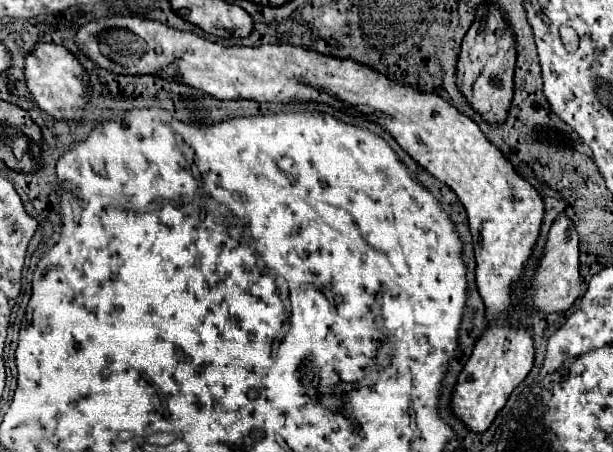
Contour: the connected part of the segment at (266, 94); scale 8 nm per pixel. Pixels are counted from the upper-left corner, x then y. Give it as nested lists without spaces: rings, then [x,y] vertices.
[[[109,16],[97,18],[79,28],[75,34],[75,44],[79,50],[97,66],[115,72],[115,74],[155,74],[163,80],[173,82],[175,76],[171,72],[171,64],[177,64],[177,82],[203,90],[215,98],[249,98],[257,102],[325,102],[335,108],[351,110],[353,114],[365,114],[367,118],[381,124],[397,144],[417,160],[425,170],[429,170],[437,180],[447,184],[463,202],[469,228],[475,242],[475,260],[477,260],[477,288],[487,308],[487,330],[475,344],[471,358],[467,360],[463,372],[459,374],[457,388],[453,392],[453,412],[473,430],[485,432],[497,412],[505,406],[509,394],[527,378],[535,362],[535,344],[533,334],[519,324],[509,322],[509,314],[513,312],[513,290],[511,286],[523,278],[523,270],[533,254],[535,242],[539,238],[541,222],[543,222],[543,198],[539,192],[521,178],[513,164],[501,154],[501,150],[491,144],[479,126],[463,116],[455,106],[445,102],[437,94],[421,94],[411,86],[401,86],[389,82],[383,74],[355,62],[355,60],[339,60],[331,56],[323,56],[313,50],[305,50],[291,44],[279,46],[225,46],[219,42],[205,40],[195,32],[185,32],[171,28],[163,22],[139,18],[139,16]]]

